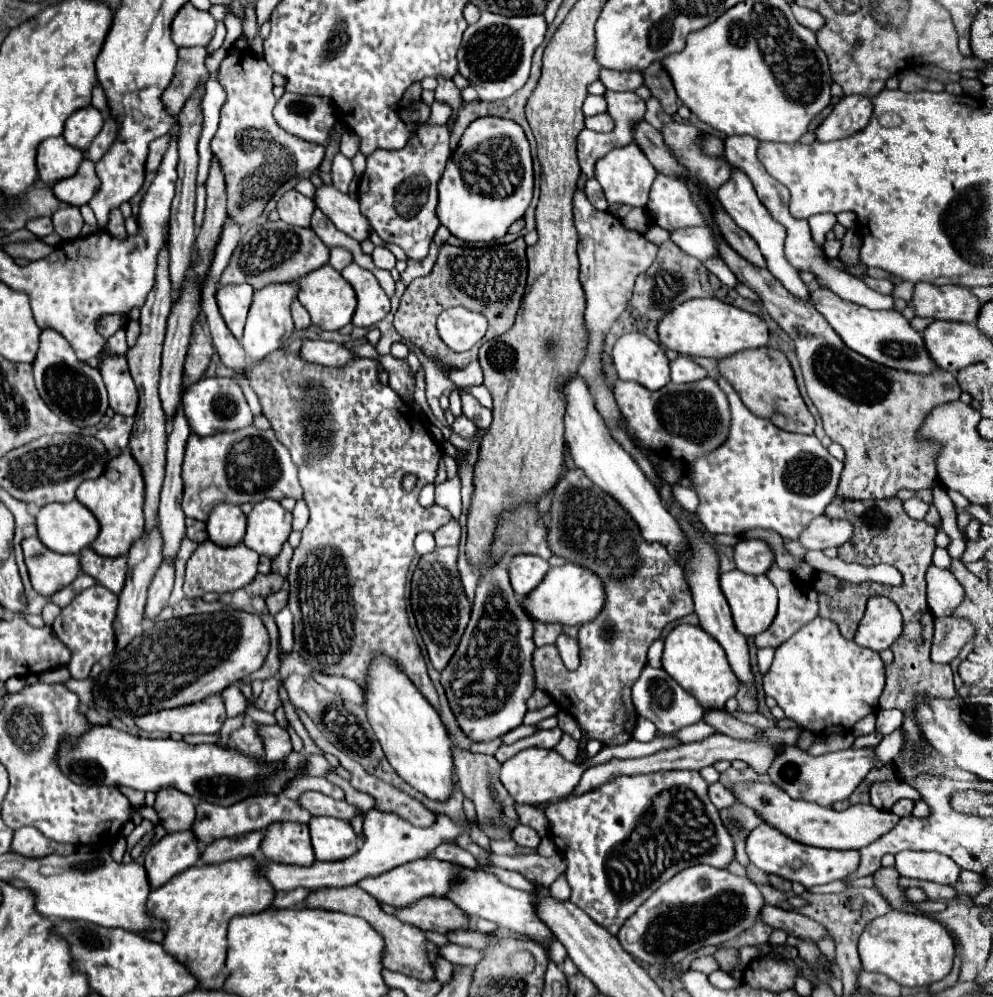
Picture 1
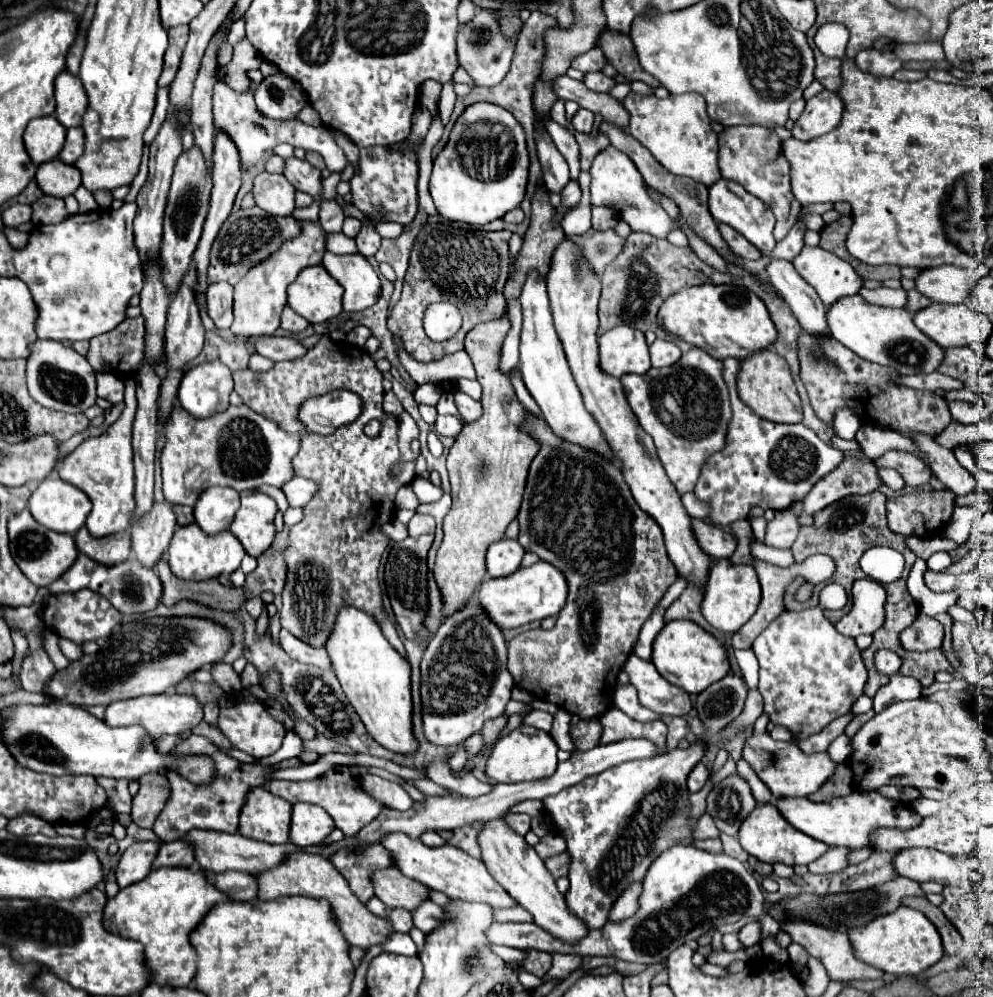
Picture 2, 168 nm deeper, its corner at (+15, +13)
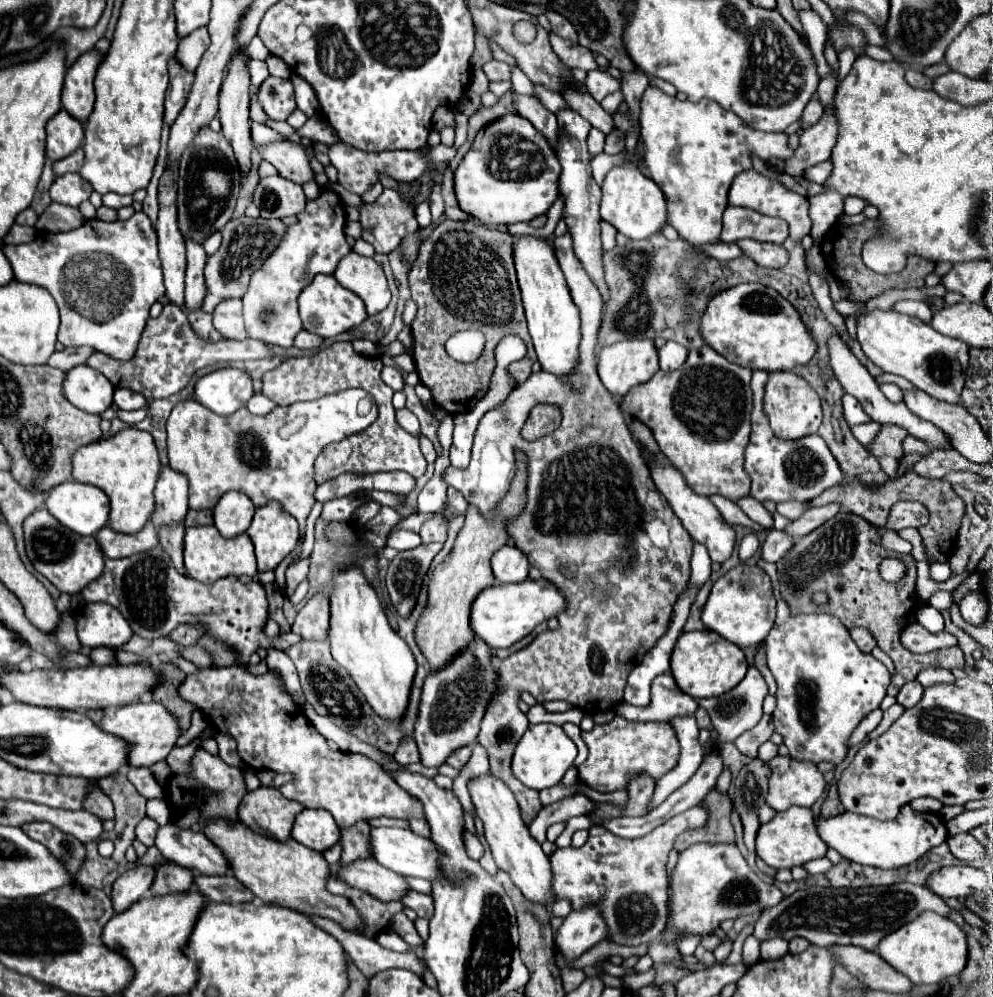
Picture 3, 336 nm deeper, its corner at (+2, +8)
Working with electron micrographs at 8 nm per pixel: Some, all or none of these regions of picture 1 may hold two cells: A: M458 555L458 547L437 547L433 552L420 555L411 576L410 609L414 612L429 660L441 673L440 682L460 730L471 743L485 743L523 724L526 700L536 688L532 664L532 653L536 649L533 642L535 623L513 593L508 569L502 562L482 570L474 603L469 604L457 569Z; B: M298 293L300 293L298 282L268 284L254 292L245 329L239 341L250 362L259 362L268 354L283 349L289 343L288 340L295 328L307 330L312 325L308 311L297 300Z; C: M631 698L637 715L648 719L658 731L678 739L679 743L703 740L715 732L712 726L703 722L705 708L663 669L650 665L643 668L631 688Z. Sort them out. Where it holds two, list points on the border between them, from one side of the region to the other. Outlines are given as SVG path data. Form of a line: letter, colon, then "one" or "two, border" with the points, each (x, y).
A: two, border (471, 605), (469, 620), (465, 625), (457, 647), (441, 673)
B: two, border (296, 299), (290, 304), (290, 315), (295, 327)
C: two, border (702, 721), (691, 723), (673, 731), (669, 735)

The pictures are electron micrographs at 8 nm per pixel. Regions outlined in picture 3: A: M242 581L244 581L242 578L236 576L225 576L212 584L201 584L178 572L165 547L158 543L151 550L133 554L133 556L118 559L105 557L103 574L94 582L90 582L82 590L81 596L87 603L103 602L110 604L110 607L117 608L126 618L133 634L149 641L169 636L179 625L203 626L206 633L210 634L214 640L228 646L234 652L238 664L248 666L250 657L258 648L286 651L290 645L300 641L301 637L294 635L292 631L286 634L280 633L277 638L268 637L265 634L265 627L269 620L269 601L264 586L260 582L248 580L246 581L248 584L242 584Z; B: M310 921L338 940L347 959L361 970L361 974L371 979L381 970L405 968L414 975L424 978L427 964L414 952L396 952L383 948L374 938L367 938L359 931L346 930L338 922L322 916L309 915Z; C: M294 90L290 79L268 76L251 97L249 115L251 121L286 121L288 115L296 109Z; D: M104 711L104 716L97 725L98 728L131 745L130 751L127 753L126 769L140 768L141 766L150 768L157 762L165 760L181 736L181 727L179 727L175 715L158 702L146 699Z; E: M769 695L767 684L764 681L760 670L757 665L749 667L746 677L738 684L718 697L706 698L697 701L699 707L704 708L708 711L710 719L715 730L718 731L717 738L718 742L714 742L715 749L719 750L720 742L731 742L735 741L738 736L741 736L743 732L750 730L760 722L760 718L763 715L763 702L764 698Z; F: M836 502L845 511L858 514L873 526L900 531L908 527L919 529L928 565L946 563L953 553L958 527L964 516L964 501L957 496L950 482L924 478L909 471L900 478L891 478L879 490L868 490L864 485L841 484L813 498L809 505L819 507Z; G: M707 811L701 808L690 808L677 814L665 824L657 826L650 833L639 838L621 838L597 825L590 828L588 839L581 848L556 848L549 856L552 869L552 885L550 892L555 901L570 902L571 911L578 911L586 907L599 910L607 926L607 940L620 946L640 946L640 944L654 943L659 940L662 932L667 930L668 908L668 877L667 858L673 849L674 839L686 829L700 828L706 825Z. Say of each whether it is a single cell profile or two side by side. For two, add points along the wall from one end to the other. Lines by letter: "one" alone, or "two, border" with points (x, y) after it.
A: one
B: one
C: two, border (254, 94), (254, 98), (260, 104), (262, 110), (270, 117)
D: one
E: one
F: two, border (885, 526), (888, 510), (896, 502), (914, 500), (928, 510), (927, 521), (918, 528)
G: one

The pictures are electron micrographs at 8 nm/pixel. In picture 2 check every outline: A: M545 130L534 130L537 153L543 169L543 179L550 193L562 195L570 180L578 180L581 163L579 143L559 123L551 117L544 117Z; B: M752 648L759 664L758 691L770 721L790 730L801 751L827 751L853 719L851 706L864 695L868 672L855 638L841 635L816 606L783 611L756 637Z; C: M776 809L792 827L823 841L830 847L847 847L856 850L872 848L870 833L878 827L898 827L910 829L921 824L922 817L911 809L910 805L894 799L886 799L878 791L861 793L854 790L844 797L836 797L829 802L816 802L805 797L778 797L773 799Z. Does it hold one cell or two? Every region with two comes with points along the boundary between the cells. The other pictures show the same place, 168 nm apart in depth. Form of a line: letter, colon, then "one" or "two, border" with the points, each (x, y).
A: two, border (545, 129), (552, 143), (567, 163), (570, 179)
B: two, border (849, 712), (837, 716), (813, 734), (808, 734), (797, 741)
C: one

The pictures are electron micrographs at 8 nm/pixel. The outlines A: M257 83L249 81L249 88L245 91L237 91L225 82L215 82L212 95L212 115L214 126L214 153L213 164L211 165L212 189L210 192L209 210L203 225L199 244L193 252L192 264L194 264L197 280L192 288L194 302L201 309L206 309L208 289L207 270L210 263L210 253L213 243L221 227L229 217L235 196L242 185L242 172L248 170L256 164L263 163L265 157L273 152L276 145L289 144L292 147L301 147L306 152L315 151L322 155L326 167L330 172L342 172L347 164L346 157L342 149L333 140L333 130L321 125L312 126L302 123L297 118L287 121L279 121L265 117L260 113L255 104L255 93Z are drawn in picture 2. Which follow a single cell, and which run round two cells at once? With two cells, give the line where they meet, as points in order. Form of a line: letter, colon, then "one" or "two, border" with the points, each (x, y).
A: two, border (215, 134), (223, 133), (233, 145), (237, 151), (240, 167), (243, 170)

